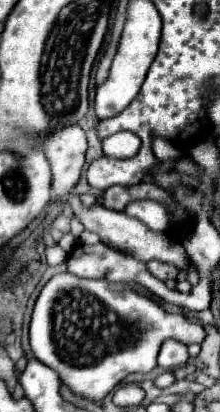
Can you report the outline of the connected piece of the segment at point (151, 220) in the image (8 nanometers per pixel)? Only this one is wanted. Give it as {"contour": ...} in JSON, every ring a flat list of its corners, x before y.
{"contour":[[134,201,126,207,126,215,140,219,142,223,146,223,152,231,160,231,160,233,168,233,172,229,170,225,170,215,168,211,156,203,156,201]]}

